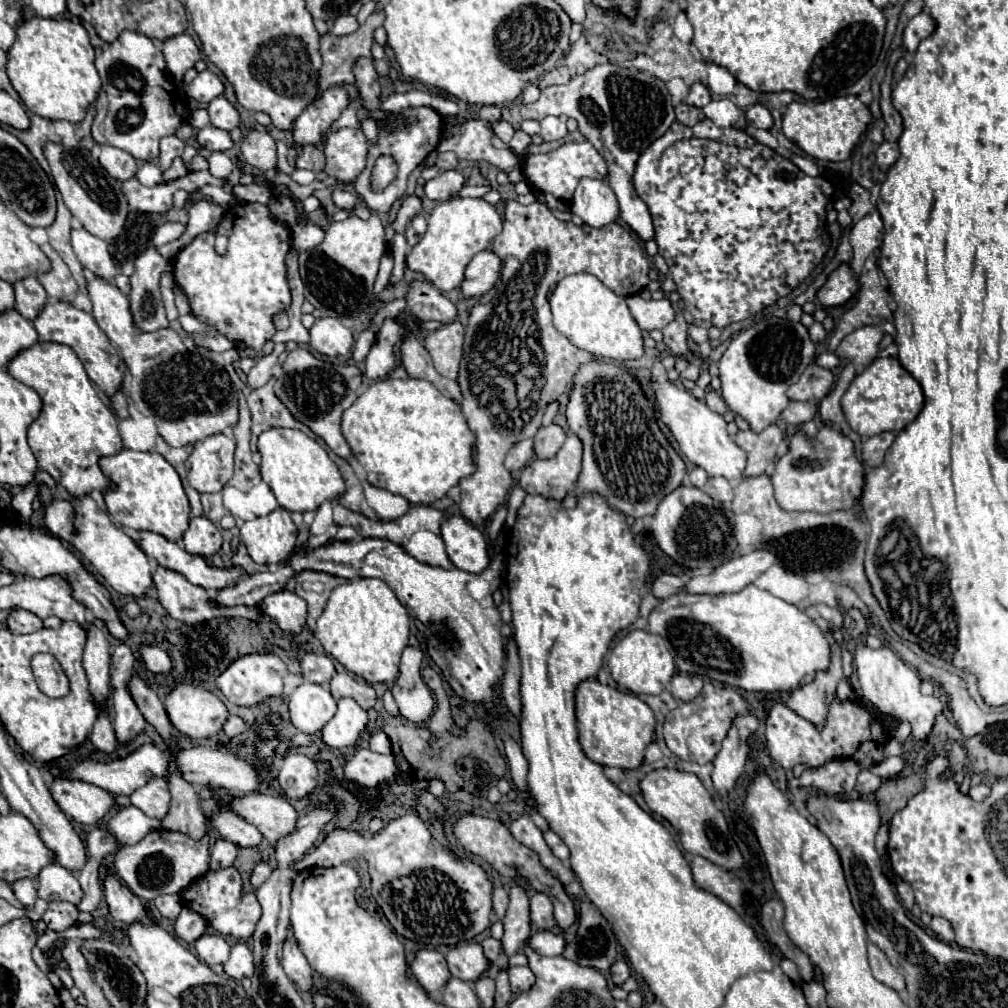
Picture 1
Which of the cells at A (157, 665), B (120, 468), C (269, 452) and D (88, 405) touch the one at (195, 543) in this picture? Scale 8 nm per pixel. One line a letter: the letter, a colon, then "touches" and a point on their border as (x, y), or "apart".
A: apart
B: touches (187, 529)
C: apart
D: apart

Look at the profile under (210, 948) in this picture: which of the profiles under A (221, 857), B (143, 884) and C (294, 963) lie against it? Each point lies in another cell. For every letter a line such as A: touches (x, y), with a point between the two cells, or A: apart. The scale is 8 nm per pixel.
A: apart
B: apart
C: apart

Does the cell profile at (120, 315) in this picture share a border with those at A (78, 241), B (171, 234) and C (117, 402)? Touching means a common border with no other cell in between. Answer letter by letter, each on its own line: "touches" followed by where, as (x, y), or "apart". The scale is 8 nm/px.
A: touches (103, 279)
B: apart
C: touches (126, 395)

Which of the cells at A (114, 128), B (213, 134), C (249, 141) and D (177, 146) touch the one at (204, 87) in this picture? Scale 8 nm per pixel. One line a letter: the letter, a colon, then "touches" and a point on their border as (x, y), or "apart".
A: touches (183, 93)
B: apart
C: apart
D: apart

